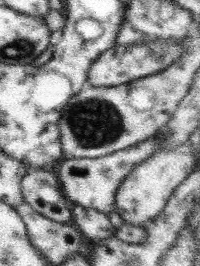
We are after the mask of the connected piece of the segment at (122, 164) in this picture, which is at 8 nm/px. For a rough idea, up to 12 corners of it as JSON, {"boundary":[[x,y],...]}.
{"boundary":[[168,129],[99,158],[62,159],[56,171],[73,205],[106,215],[135,166]]}

